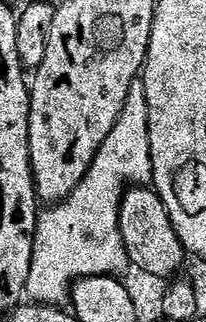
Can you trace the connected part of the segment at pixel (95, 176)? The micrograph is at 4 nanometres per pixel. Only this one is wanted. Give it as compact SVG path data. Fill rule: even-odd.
M131 99L118 121L118 127L106 139L106 144L94 161L91 171L86 175L84 183L61 204L51 207L50 213L45 213L38 226L36 250L34 251L33 287L38 288L37 298L43 305L65 305L72 296L72 289L80 280L90 276L114 276L122 274L126 267L130 268L131 255L125 244L121 230L122 200L131 186L146 186L154 179L154 151L150 145L150 113L147 105L141 99Z

